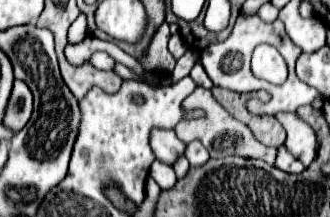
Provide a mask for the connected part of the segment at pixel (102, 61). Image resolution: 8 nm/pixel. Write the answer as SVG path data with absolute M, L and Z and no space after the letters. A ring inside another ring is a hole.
M98 51L98 53L94 53L94 55L90 57L90 63L94 63L94 67L98 67L98 69L106 69L106 71L110 71L112 65L114 65L114 59L112 59L108 53Z

